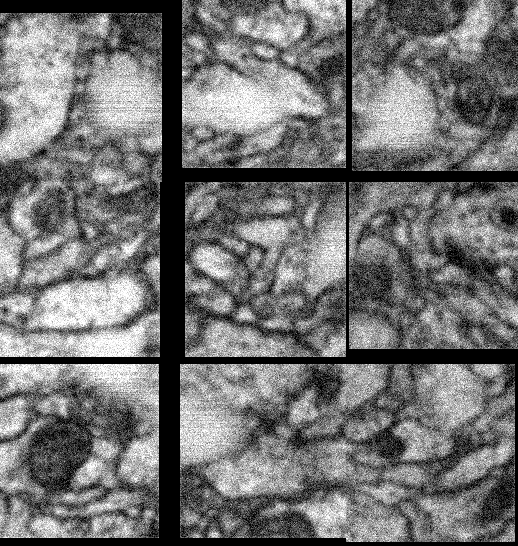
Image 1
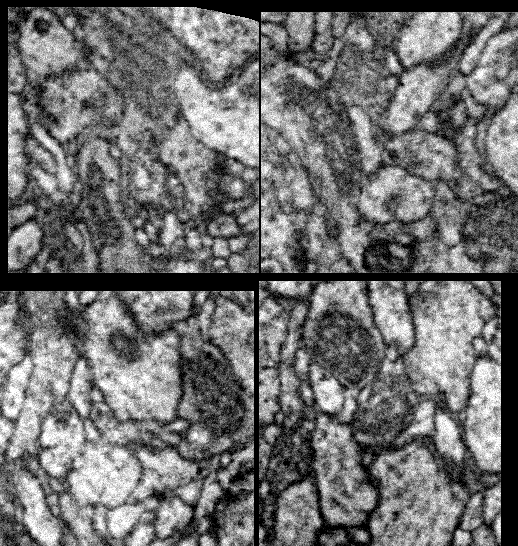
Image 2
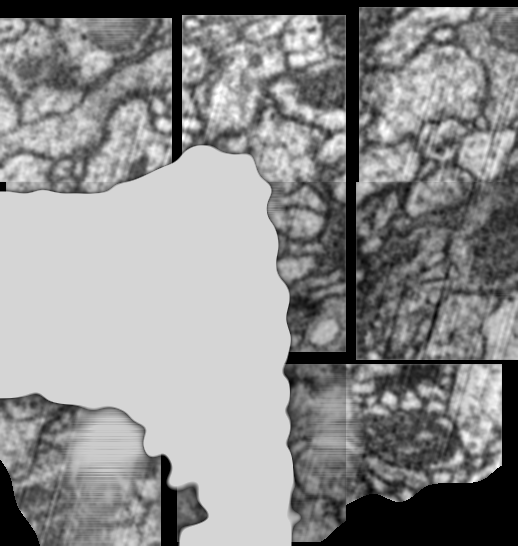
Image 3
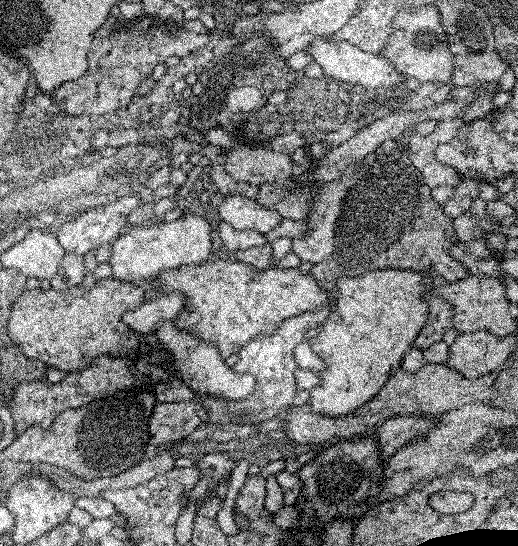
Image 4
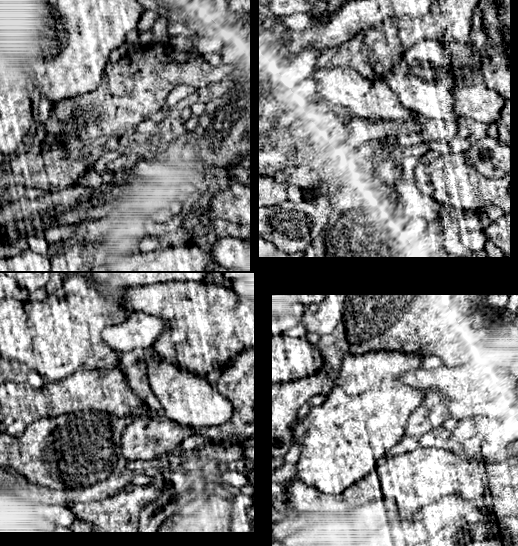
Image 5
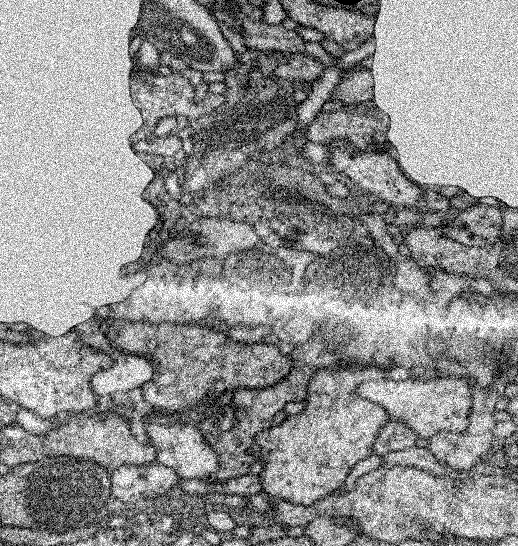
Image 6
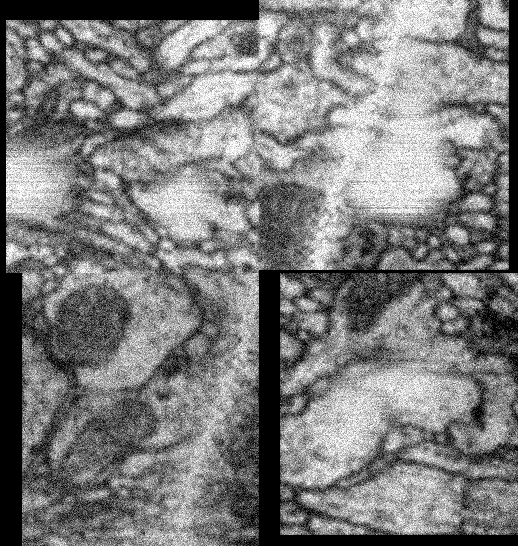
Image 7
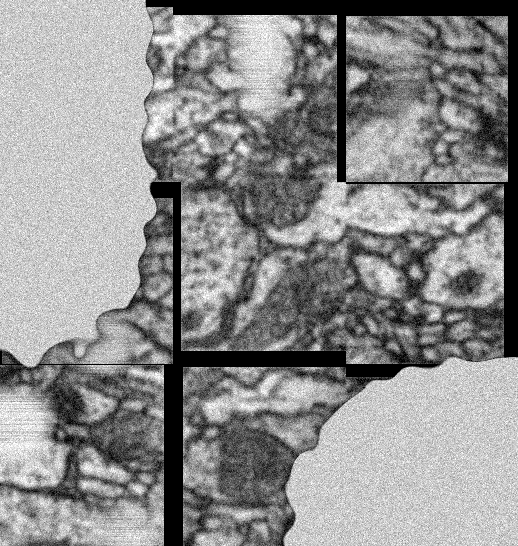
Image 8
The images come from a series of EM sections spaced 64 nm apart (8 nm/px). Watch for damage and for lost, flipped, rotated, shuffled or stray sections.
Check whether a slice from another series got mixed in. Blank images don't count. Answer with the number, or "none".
none

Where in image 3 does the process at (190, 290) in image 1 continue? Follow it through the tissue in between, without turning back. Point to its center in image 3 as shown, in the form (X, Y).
(304, 196)

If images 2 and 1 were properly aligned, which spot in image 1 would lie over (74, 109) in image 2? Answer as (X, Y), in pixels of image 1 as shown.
(50, 234)

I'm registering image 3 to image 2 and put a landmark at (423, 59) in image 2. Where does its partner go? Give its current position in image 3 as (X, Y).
(301, 403)

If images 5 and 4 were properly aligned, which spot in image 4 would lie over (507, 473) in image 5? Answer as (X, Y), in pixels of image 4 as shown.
(514, 383)

